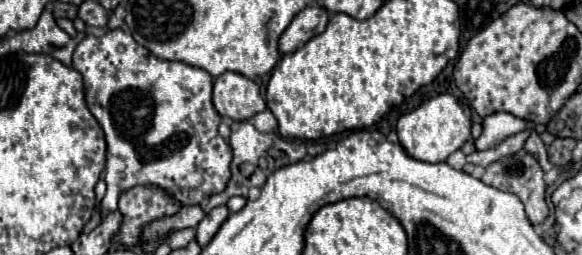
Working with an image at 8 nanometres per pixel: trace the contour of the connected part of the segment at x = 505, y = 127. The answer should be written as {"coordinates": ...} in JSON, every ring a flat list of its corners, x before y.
{"coordinates":[[496,112,492,116,484,118,484,132,476,140,476,150,488,150,498,146,508,136,514,136,522,130,528,130,530,122,522,120,518,116,512,116,510,112]]}

